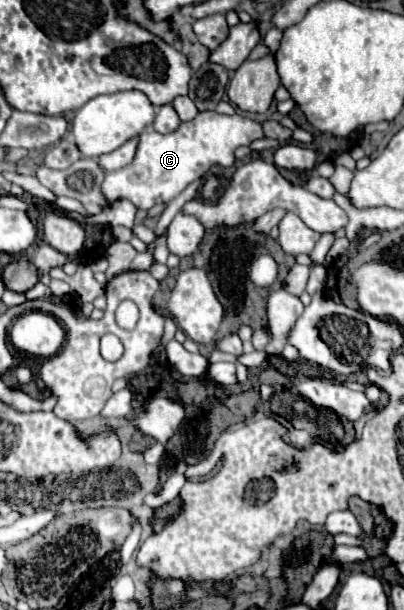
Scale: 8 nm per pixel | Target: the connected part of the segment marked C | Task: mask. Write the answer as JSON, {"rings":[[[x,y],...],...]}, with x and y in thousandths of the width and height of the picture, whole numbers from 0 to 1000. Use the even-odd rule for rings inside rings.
{"rings":[[[535,182],[490,185],[475,198],[450,202],[431,218],[401,221],[381,211],[361,211],[347,221],[332,264],[307,277],[262,284],[252,316],[267,330],[317,326],[342,343],[371,343],[386,333],[416,333],[470,300],[505,290],[530,270],[574,274],[579,248],[594,238],[619,238],[619,231],[644,225],[653,225],[653,218],[639,198],[604,189],[545,189]]]}

